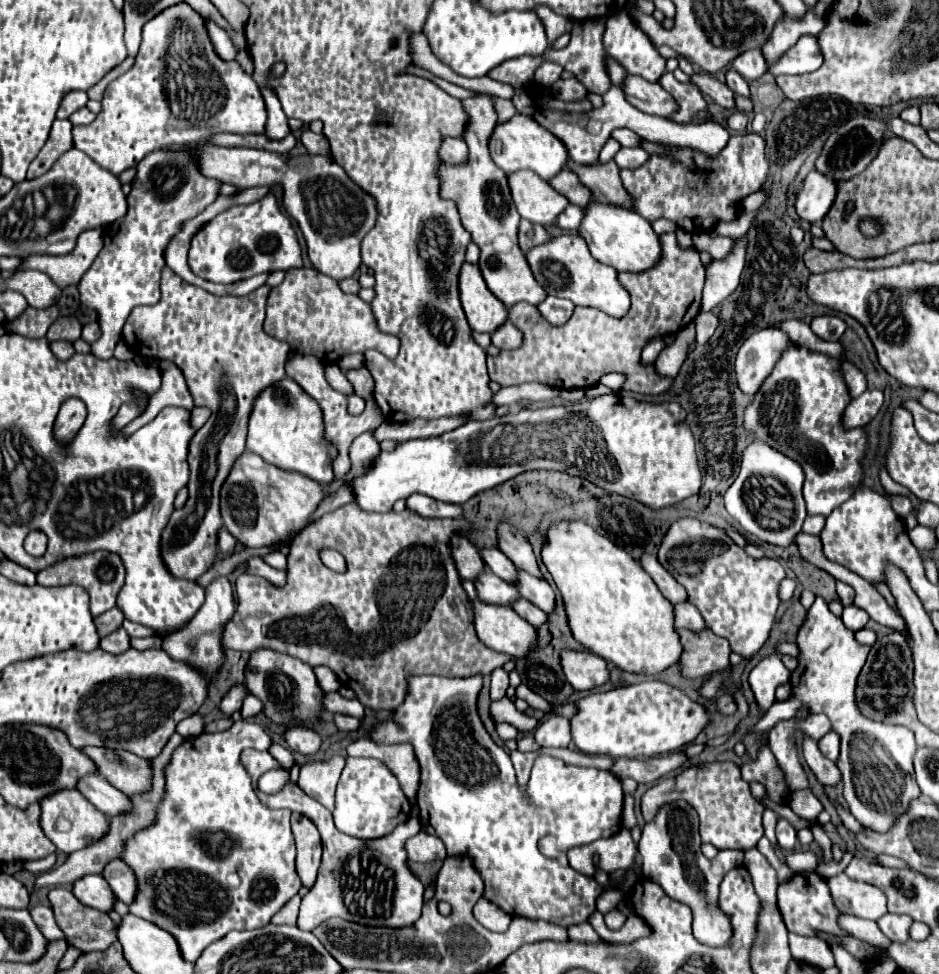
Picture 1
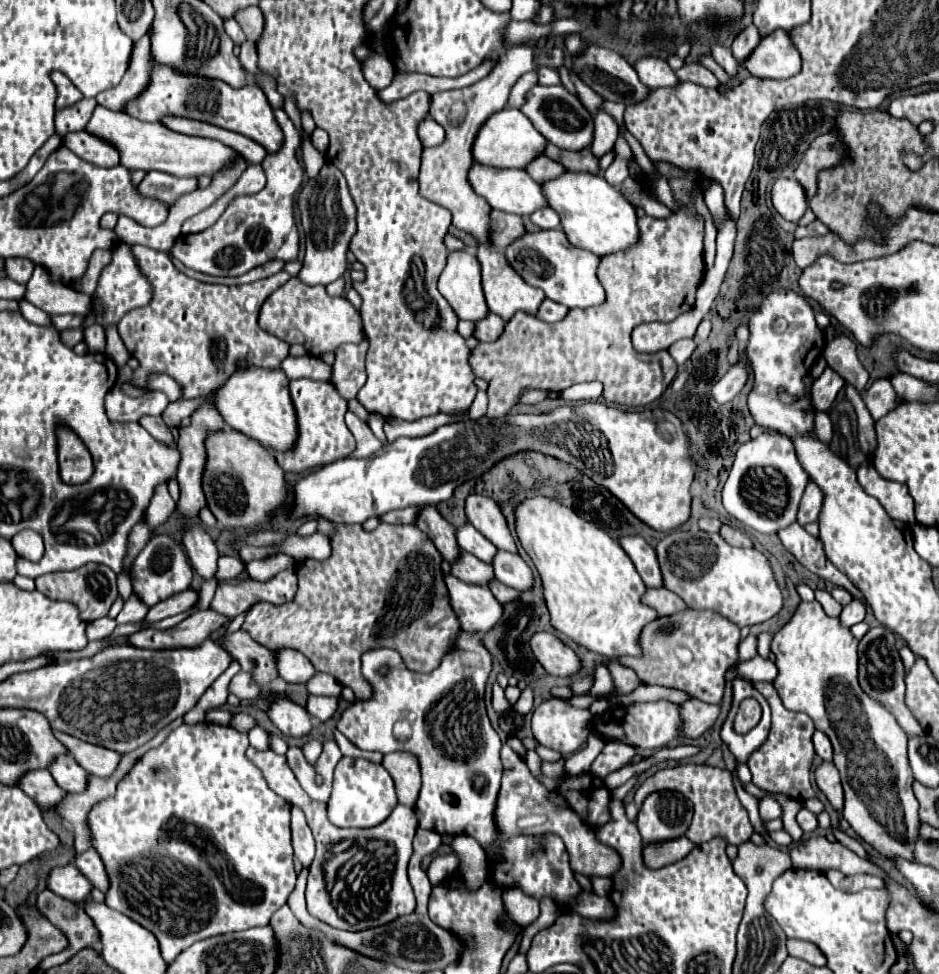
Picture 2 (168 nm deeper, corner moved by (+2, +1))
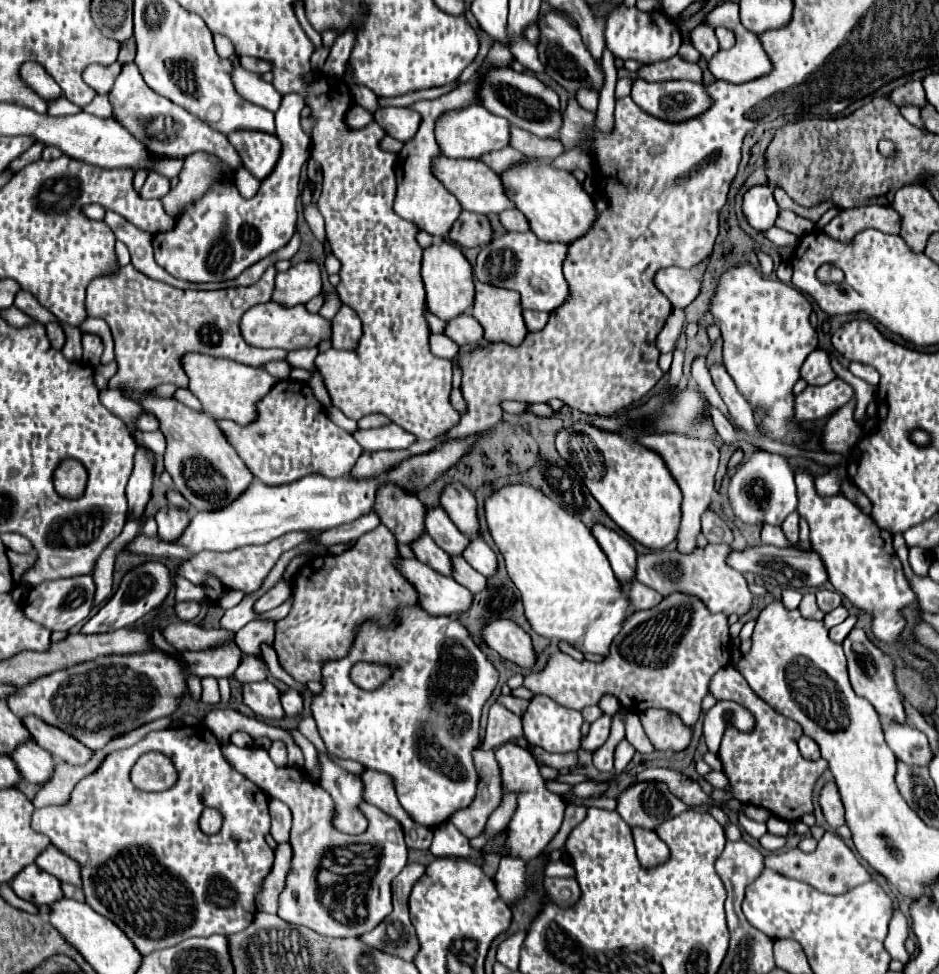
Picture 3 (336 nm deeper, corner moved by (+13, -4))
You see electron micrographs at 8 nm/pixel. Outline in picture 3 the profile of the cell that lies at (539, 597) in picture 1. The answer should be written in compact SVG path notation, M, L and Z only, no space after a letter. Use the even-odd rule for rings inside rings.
M471 540L469 546L471 546L471 548L465 550L463 558L465 558L477 572L481 572L485 578L495 576L495 572L497 572L497 556L495 556L495 552L493 552L483 540Z

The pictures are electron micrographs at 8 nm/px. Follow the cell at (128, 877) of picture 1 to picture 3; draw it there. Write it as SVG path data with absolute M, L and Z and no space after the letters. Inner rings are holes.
M55 846L45 848L39 856L37 856L37 866L49 874L53 874L55 878L59 878L61 882L73 884L73 886L81 886L81 876L79 876L79 864L75 864L75 860L71 860L67 854L59 852Z

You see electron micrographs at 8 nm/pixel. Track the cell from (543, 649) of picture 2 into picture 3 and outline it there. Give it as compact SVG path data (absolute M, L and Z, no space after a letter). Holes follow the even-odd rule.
M495 620L489 622L483 630L483 636L487 644L499 652L505 660L521 666L521 668L533 668L537 662L537 654L533 648L531 636L519 628L511 620Z

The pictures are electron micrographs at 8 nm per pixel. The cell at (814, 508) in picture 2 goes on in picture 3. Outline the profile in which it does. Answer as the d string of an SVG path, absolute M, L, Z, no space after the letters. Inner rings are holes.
M793 512L785 518L785 522L781 524L785 536L791 540L791 542L797 542L799 540L799 514Z

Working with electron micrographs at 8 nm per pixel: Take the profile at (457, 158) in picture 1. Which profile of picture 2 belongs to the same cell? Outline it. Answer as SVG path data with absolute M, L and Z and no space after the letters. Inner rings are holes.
M426 117L418 123L418 137L420 137L424 147L434 147L434 145L442 143L444 135L446 133L442 131L442 127L432 117Z

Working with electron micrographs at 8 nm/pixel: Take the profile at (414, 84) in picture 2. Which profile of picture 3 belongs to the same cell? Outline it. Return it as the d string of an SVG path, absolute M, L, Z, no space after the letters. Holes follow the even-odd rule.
M355 104L355 106L351 106L347 118L349 118L349 124L351 124L353 128L361 128L361 126L367 126L369 122L373 122L375 116L373 116L373 112L369 112L367 108Z

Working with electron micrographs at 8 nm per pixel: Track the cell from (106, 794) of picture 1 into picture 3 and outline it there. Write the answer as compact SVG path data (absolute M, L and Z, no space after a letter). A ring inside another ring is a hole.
M27 742L21 744L11 758L15 760L23 780L31 782L31 784L47 784L47 780L51 780L51 772L55 772L55 760L53 756L43 750L41 746L37 746L35 742Z

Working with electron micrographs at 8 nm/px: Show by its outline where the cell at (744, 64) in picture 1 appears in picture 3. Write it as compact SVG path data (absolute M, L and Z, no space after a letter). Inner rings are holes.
M717 28L715 32L717 32L717 40L719 40L721 50L729 50L729 48L735 46L735 34L733 34L731 30L727 30L727 28Z

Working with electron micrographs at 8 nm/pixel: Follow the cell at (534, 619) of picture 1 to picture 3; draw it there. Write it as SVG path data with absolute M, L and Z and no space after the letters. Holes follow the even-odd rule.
M461 556L453 558L453 578L455 578L461 586L465 586L467 590L471 590L473 594L479 594L479 592L483 592L483 588L487 588L487 578L481 576L479 572L475 572L475 570L467 564L467 560L461 558Z

